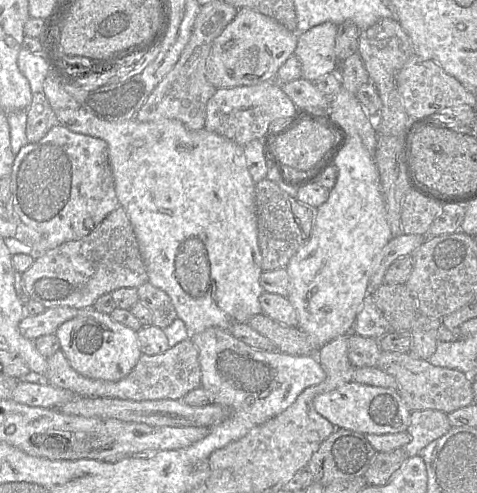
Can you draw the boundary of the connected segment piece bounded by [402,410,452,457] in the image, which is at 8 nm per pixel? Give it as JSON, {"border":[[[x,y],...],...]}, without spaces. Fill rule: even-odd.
{"border":[[[414,410],[406,430],[411,440],[402,448],[408,457],[418,456],[429,443],[446,434],[451,428],[447,414],[443,411]]]}

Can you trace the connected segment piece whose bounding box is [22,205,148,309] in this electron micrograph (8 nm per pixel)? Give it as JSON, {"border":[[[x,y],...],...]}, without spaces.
{"border":[[[120,205],[87,236],[48,250],[35,258],[31,267],[22,273],[28,298],[41,303],[46,309],[64,306],[91,308],[103,294],[119,288],[138,288],[147,281],[147,270],[133,227]]]}

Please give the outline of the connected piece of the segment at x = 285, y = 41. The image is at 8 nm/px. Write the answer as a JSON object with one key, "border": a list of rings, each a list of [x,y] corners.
{"border":[[[238,8],[234,19],[214,40],[206,60],[206,78],[217,89],[252,86],[277,77],[281,65],[295,52],[297,32],[250,8]]]}

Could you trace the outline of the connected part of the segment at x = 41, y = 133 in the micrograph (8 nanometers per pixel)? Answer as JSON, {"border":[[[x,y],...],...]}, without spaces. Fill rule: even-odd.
{"border":[[[43,92],[33,94],[26,113],[26,137],[29,143],[40,141],[53,126],[60,124]]]}

